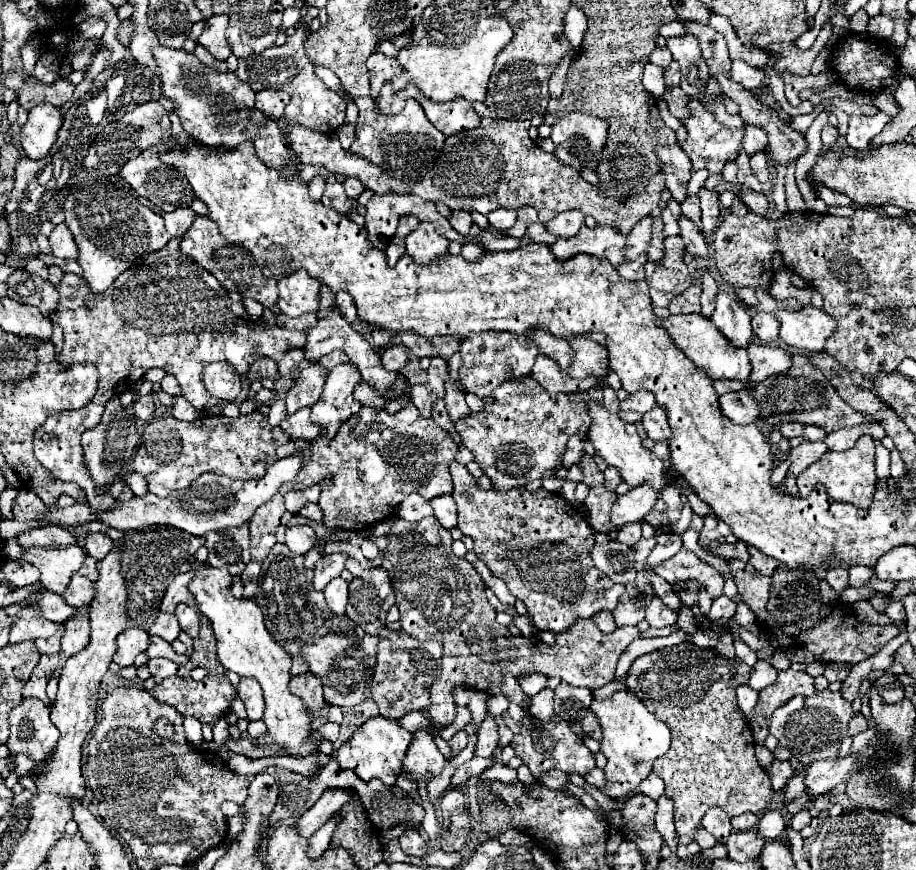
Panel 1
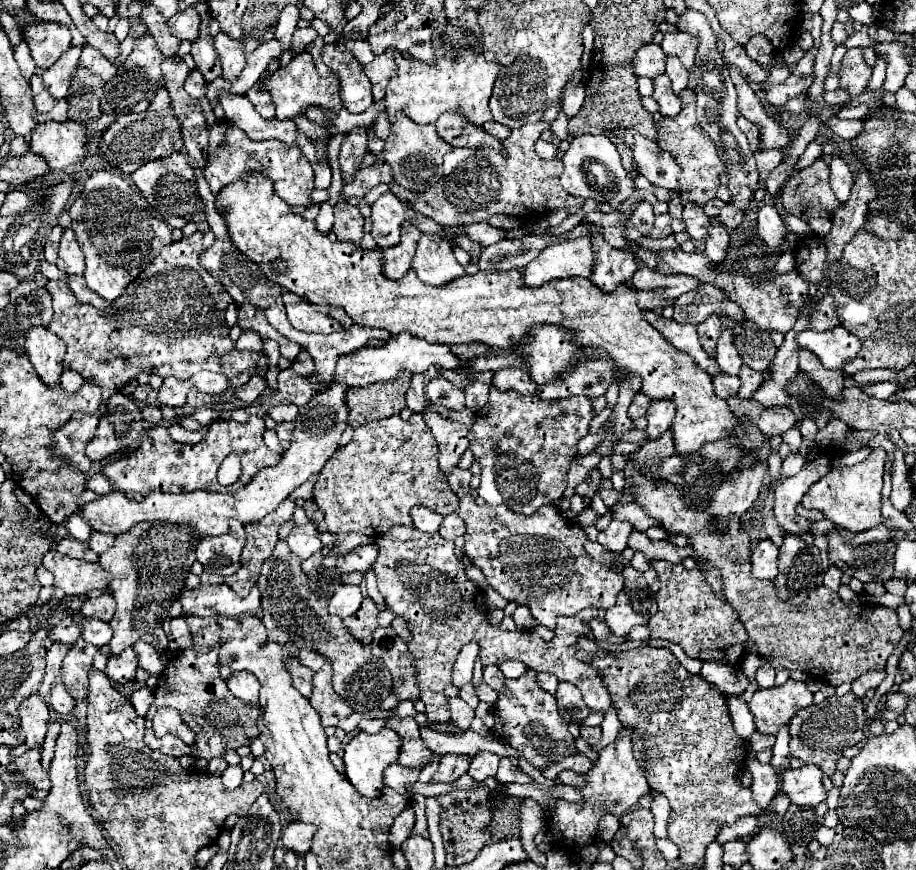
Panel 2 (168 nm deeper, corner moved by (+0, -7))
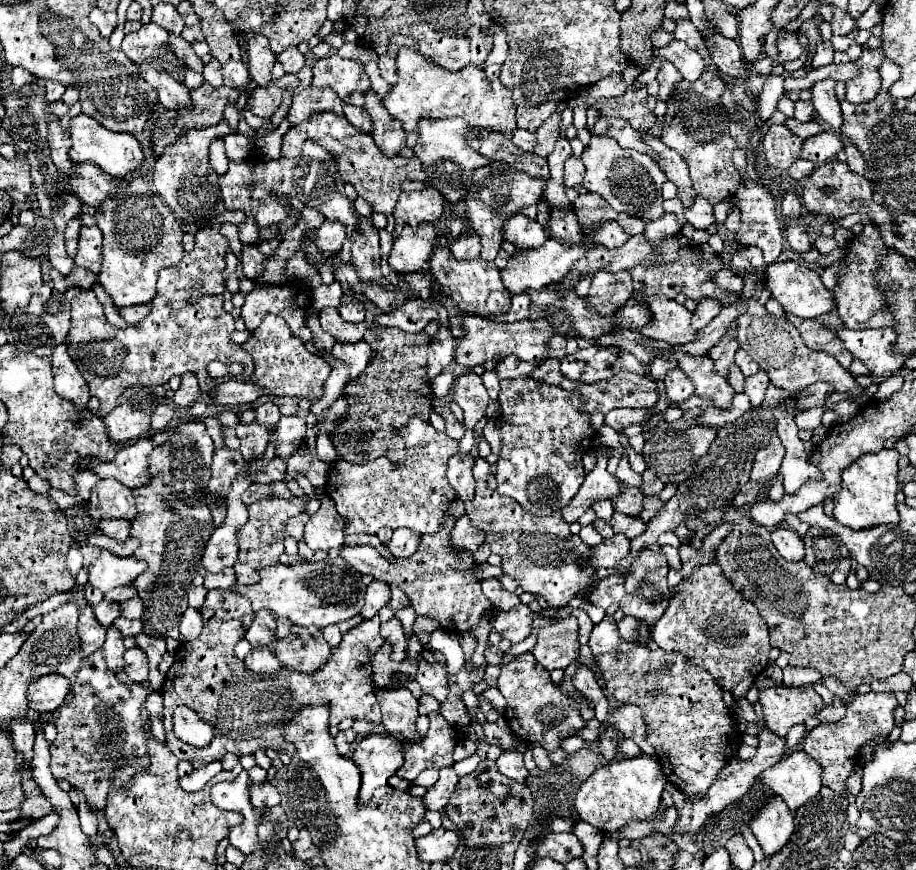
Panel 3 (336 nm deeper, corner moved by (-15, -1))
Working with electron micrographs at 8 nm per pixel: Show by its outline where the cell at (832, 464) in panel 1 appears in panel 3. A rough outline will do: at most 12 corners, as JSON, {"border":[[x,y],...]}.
{"border":[[897,450],[861,456],[841,476],[833,518],[897,524]]}

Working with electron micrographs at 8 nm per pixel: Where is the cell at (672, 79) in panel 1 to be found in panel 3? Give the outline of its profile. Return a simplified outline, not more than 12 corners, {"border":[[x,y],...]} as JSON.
{"border":[[673,40],[655,50],[693,82],[705,70],[701,54]]}

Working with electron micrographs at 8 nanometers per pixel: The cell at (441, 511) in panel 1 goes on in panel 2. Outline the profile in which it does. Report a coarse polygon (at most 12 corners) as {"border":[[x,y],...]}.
{"border":[[458,514],[444,516],[440,536],[454,542],[464,534],[462,518]]}

